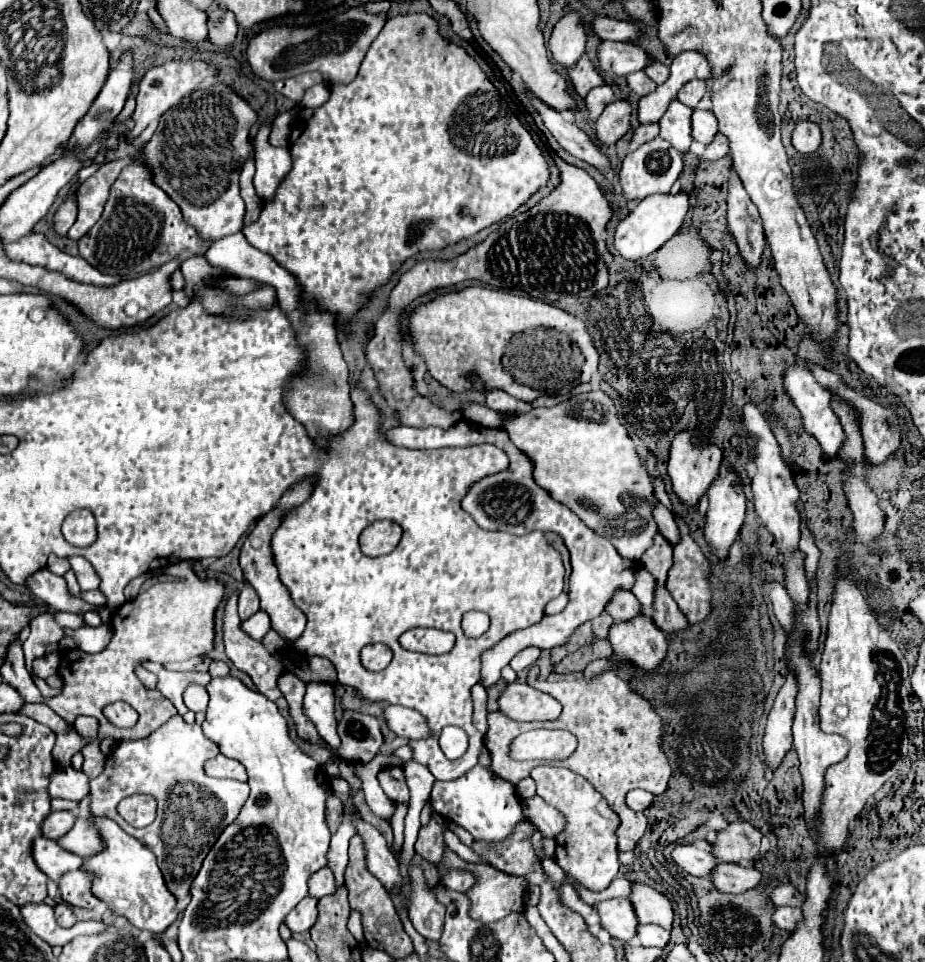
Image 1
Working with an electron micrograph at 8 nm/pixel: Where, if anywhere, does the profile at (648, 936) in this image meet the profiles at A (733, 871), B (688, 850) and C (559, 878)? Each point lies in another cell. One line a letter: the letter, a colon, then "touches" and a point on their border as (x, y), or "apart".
A: apart
B: apart
C: apart

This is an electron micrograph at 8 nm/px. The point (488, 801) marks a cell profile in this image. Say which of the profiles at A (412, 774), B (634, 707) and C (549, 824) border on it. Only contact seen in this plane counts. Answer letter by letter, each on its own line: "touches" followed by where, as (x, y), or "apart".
A: touches (431, 789)
B: touches (507, 780)
C: touches (521, 808)

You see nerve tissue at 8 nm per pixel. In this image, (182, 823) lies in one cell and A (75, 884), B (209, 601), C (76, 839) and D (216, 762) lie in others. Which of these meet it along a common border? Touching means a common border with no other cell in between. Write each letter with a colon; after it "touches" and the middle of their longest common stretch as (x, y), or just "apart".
A: apart
B: touches (148, 734)
C: touches (89, 804)
D: touches (219, 777)

